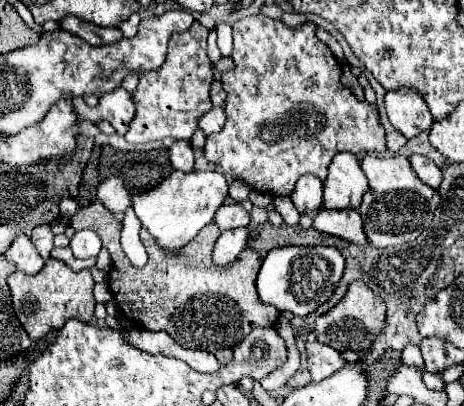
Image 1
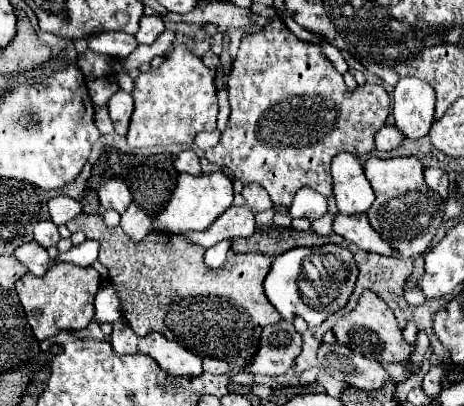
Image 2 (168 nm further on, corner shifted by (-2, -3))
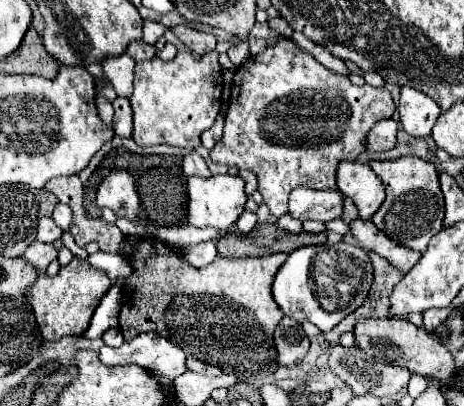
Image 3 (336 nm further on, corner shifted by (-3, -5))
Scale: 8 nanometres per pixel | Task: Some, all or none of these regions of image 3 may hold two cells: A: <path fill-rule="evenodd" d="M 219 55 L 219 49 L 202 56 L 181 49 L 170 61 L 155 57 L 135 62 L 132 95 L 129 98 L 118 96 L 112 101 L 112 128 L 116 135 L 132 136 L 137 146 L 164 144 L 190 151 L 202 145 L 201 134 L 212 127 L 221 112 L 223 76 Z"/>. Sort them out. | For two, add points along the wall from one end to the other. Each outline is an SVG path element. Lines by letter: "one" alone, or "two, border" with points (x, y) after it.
A: two, border (128, 98), (133, 124), (132, 135)

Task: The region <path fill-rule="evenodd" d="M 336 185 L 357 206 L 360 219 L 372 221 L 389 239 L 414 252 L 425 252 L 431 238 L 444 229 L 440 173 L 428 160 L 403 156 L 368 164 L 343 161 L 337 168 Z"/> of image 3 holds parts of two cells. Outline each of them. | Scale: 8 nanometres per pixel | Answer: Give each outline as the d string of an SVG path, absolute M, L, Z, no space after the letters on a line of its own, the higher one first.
M403 156L385 161L371 160L368 165L380 177L386 190L385 201L370 221L398 245L414 252L425 252L431 238L444 229L444 195L435 164L417 156Z
M352 161L339 163L336 185L357 206L360 219L370 220L386 198L380 177L368 164Z

